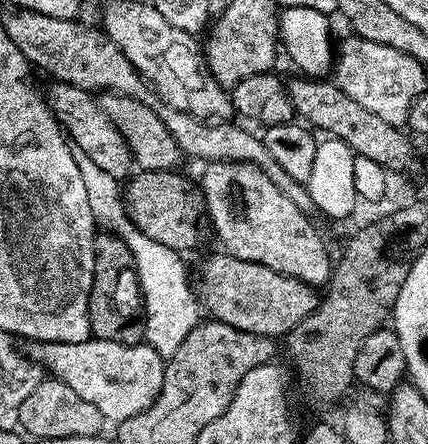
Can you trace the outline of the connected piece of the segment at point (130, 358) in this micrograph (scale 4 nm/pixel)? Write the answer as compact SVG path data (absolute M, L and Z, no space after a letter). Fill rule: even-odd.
M91 337L79 343L31 342L28 351L53 378L64 381L68 389L96 405L102 416L115 424L151 407L164 381L163 357L145 341L136 345L116 345L116 341Z

